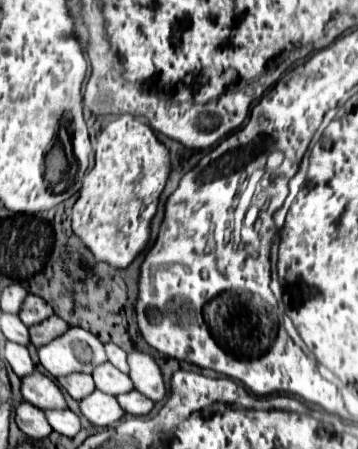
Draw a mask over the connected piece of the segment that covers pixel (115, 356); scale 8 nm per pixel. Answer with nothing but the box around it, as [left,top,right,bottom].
[106,344,130,372]

